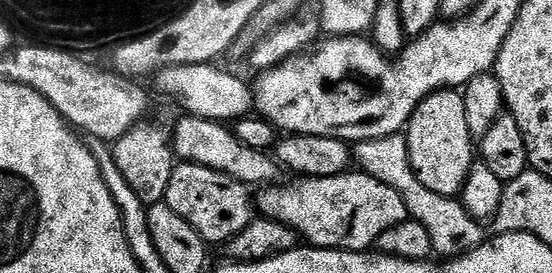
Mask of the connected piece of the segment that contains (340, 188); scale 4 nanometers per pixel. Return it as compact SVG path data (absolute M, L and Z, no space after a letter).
M349 170L330 178L314 178L301 176L292 178L289 184L273 183L265 187L258 196L258 208L269 220L277 220L292 229L301 241L313 248L339 248L342 252L366 252L375 245L378 237L390 230L390 226L398 226L398 222L409 219L406 202L402 202L402 194L386 182L378 182L378 178L368 176L359 170Z

